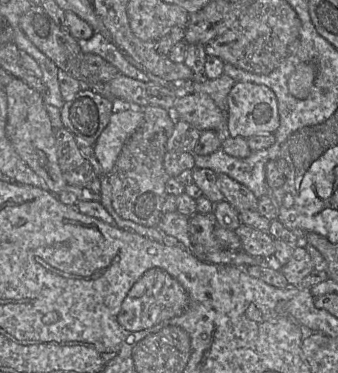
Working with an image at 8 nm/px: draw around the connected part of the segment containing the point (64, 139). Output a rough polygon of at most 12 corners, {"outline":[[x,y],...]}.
{"outline":[[56,130],[60,169],[67,184],[100,194],[99,176],[73,133]]}

